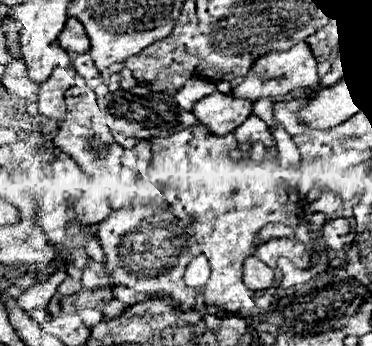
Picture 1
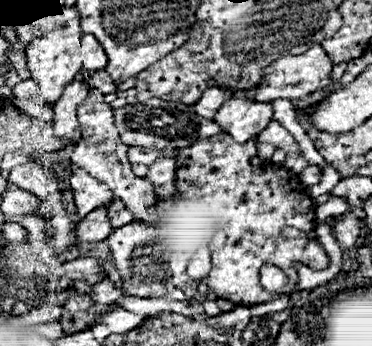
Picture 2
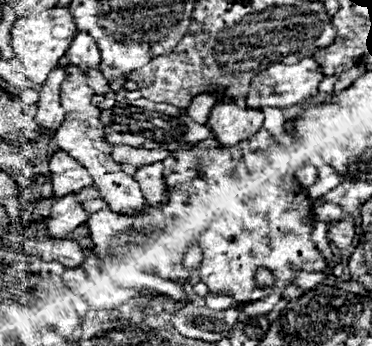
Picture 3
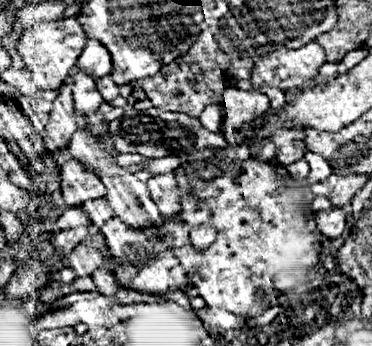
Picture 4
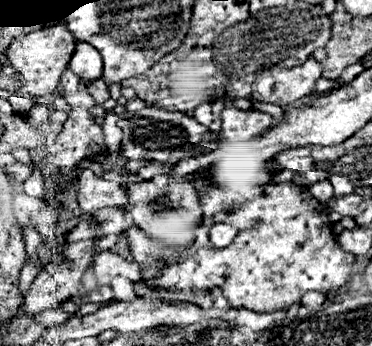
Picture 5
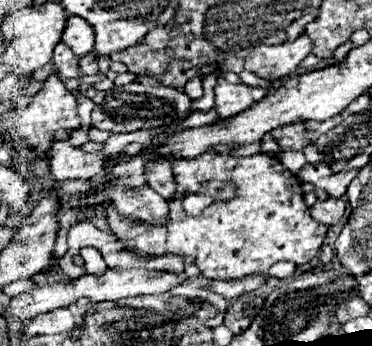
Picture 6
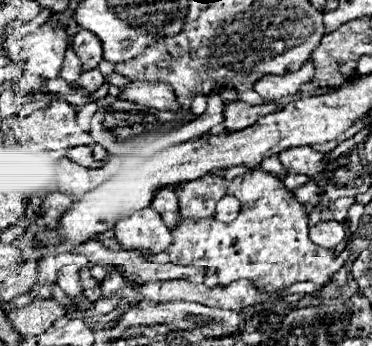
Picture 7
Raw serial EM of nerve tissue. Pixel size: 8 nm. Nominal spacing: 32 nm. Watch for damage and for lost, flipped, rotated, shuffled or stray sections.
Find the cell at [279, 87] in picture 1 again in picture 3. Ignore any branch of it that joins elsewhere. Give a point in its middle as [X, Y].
[284, 85]

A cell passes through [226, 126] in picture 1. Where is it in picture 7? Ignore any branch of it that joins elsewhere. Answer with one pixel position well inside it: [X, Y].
[238, 115]

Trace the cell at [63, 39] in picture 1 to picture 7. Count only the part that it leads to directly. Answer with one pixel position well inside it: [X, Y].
[86, 46]

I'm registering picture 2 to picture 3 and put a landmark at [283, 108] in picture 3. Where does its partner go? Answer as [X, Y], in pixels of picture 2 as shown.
[294, 99]

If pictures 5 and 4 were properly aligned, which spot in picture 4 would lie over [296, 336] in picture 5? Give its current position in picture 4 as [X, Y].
[272, 339]

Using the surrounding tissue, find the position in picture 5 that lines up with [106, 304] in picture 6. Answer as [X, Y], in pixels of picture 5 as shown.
[135, 334]

